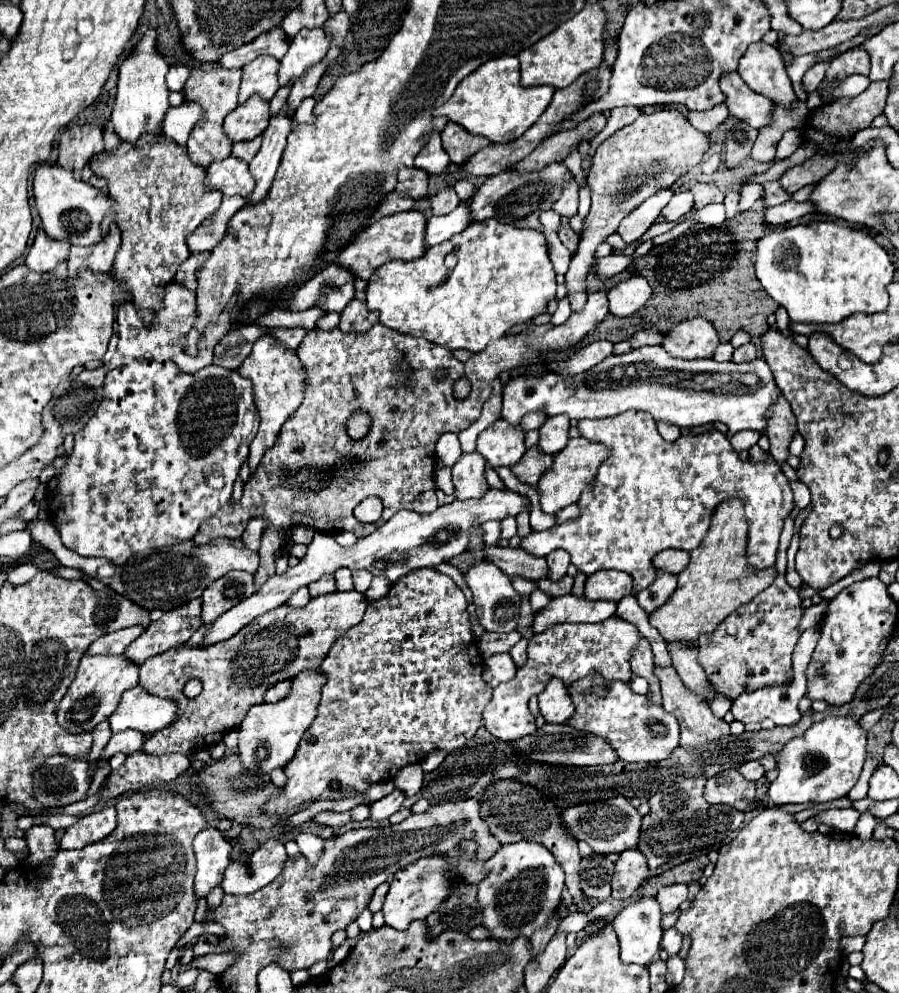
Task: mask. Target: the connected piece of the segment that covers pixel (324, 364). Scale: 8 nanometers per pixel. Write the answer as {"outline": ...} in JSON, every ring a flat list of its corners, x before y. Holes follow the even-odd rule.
{"outline":[[597,291,589,293,585,307,579,313,573,313,563,325,531,325,527,331,519,335,507,335,501,339,491,341,481,353,473,355,467,363,461,363,453,357,453,353,437,343,427,343,427,339,417,339,409,335,401,335,399,331,391,331,377,323,367,331,365,335,347,335,339,329,331,331,319,331,313,329,307,333,303,343,297,349,299,359,303,361,307,369,307,389,305,399,297,413,285,421,281,427,279,439,275,445,263,455,257,471,249,477,249,481,243,487,243,497,237,503,229,503,227,507,221,507,213,519,205,519,193,537,197,545,205,545,217,537,241,537,249,519,253,515,263,515,263,519,269,521,267,531,263,533,261,541,261,565,255,573,255,587,259,589,269,577,275,575,275,551,281,549,281,537,289,527,305,525,319,531,351,531,357,537,367,537,375,529,379,529,391,515,395,515,399,509,411,509,417,513,431,513,437,509,437,495,433,485,435,475,435,443,443,433,461,433,471,423,475,423,481,415,483,403,491,397,491,381,499,377,501,371,517,367,521,361,529,361,533,357,539,357,541,349,547,351,563,351,575,343,579,343,597,323,605,319,609,313,607,307,607,293],[445,371,445,379,437,379,437,373],[461,377,467,377,471,381,471,395,467,399,455,399,453,395,453,383],[357,409,369,411,373,415,373,427,369,435,361,441,353,441,347,435,345,423,349,415],[377,495,383,499,383,515,377,523,361,523,355,519,353,509,357,503,361,503,365,497]]}

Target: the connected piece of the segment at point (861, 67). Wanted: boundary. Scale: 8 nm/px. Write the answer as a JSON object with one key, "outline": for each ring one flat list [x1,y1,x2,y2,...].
{"outline":[[857,47,857,49,851,49,851,51,839,55,837,59,833,59,829,69,827,69,825,79,835,79,837,81,837,79,843,79,843,77,853,75,853,73,869,75,869,69,871,69,871,61,869,61,867,51]]}

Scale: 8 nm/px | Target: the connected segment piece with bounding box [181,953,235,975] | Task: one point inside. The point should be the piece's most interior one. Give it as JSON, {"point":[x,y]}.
{"point":[215,963]}

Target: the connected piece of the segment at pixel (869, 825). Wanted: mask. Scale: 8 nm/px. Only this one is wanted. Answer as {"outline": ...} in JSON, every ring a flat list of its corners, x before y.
{"outline":[[861,813,857,825,855,825,855,835,859,835,859,839,871,839,871,831,875,829,879,821,871,815,871,813]]}

